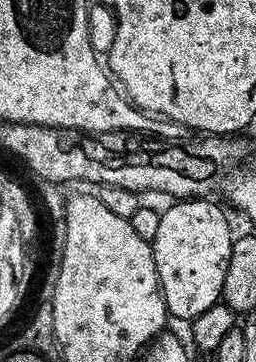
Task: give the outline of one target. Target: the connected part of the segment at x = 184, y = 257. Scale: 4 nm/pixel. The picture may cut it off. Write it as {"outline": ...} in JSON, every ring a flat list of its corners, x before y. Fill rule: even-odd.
{"outline":[[190,199,172,204,172,209,162,214,160,230,153,244,159,288,163,300,167,303,168,314,174,320,176,317,177,320,186,321,186,323,198,320,207,311,220,304,225,287,225,275,229,275,229,263,237,240,236,234,231,234,231,225,226,217,228,214,218,208,211,209,210,203,203,200,207,199]]}

